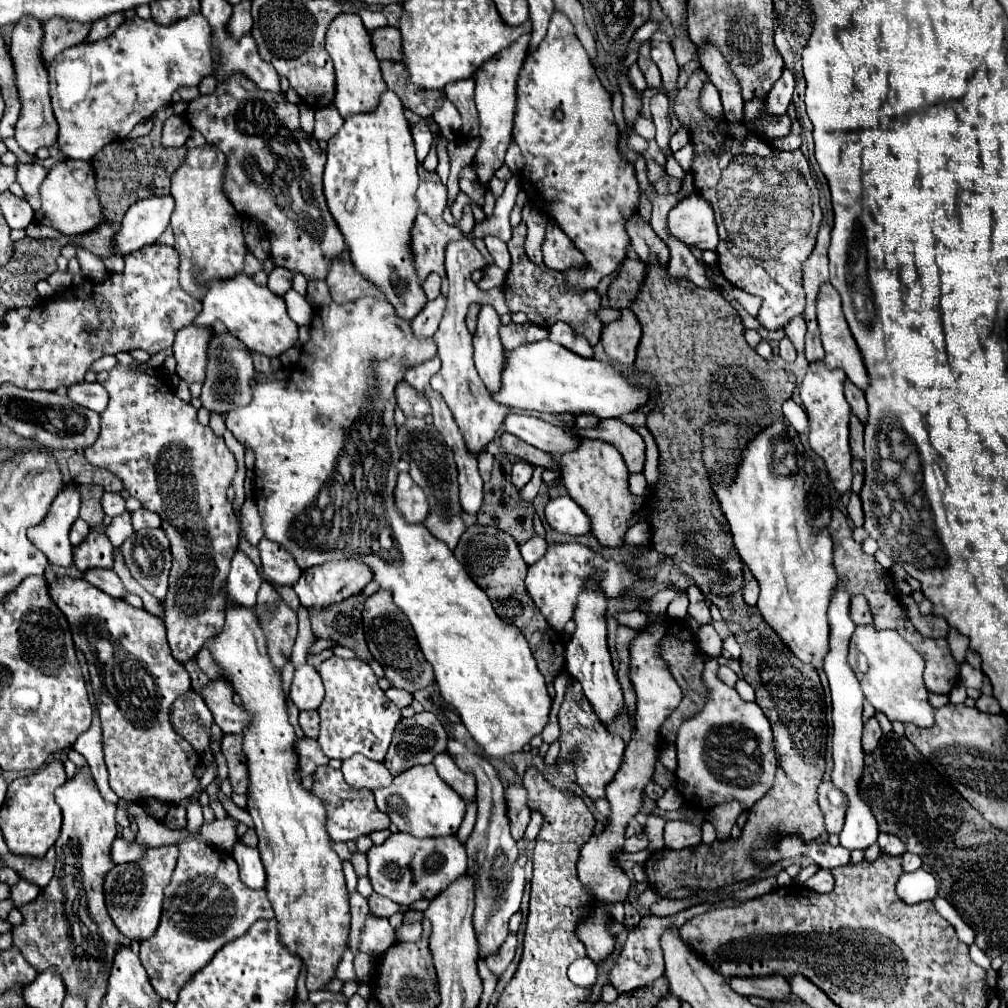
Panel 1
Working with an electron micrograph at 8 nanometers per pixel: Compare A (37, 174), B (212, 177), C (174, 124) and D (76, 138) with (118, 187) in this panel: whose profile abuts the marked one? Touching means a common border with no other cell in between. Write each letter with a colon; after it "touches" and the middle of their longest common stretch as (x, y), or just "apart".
A: apart
B: touches (175, 170)
C: touches (161, 134)
D: touches (107, 144)

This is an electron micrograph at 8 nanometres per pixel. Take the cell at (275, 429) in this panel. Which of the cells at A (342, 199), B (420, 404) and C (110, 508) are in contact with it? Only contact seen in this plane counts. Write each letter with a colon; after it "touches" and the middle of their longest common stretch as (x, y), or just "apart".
A: touches (397, 313)
B: touches (394, 391)
C: apart

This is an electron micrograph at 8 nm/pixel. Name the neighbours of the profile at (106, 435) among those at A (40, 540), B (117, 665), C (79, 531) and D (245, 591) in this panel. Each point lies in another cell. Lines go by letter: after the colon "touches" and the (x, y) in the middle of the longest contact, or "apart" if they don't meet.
A: apart
B: touches (170, 647)
C: apart
D: touches (229, 567)

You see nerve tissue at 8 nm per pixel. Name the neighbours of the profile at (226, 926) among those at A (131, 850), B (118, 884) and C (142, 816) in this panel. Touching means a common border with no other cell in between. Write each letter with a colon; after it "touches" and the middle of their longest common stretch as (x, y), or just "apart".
A: apart
B: touches (163, 894)
C: touches (182, 837)

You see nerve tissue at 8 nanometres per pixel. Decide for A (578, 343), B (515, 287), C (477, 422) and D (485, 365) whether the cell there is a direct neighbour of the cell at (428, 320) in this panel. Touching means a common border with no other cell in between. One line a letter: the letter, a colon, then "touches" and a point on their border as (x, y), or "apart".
A: apart
B: apart
C: touches (442, 316)
D: apart

